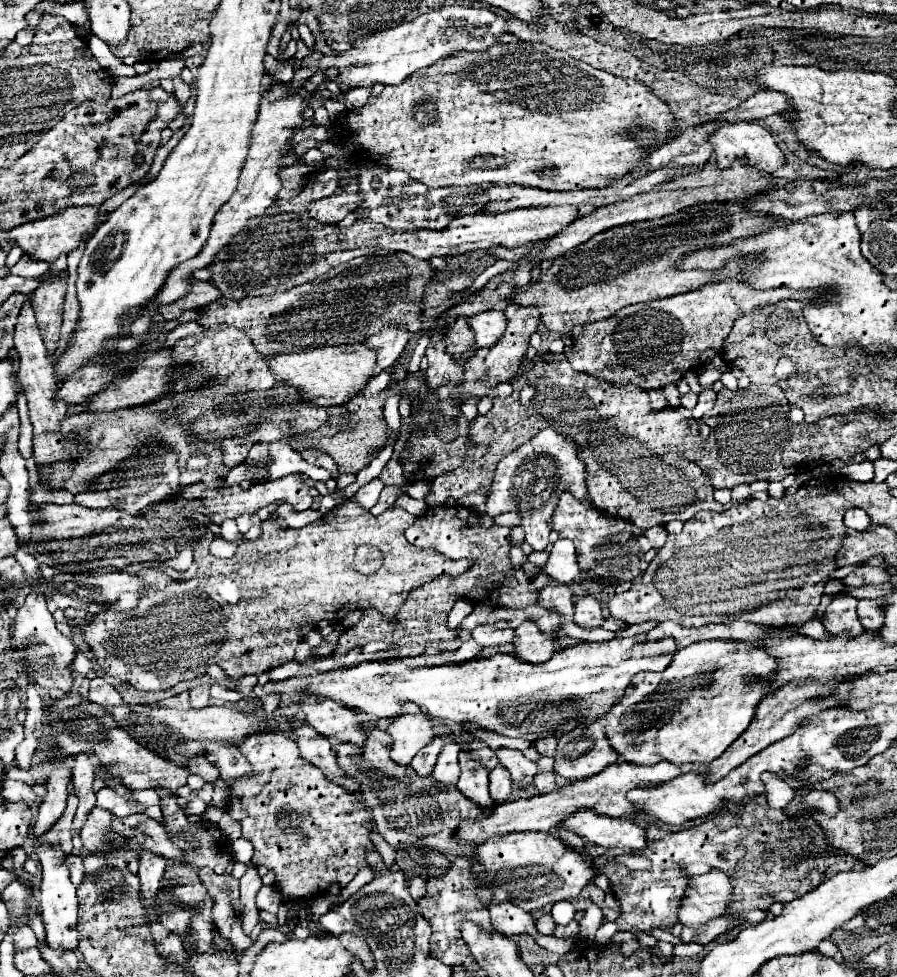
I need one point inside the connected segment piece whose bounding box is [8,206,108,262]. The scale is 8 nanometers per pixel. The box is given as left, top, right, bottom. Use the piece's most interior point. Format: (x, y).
(47, 238)

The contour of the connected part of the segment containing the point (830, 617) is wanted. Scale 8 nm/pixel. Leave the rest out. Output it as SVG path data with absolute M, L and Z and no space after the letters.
M841 593L835 596L826 608L826 614L822 620L824 628L832 636L842 636L842 634L860 636L860 632L864 632L866 628L858 618L857 604L858 599L849 594Z

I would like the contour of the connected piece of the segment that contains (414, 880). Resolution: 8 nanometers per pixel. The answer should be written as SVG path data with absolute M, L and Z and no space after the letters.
M404 872L404 874L410 876L410 892L412 892L412 898L414 900L422 898L422 894L424 894L424 880L420 876L412 874L412 872Z

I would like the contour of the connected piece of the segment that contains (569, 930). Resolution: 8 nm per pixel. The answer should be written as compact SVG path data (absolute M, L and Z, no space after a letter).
M572 920L568 926L558 926L554 930L554 936L558 936L558 938L574 938L574 936L578 936L578 922Z

